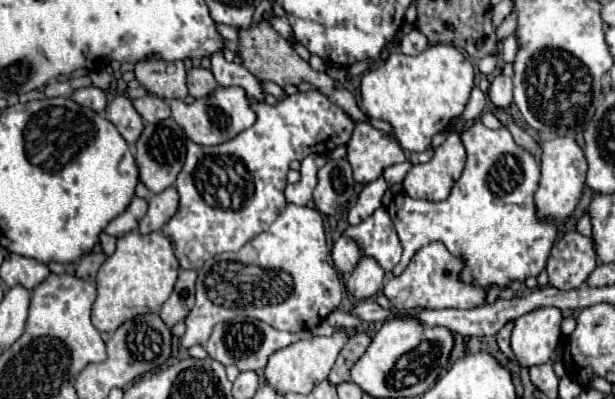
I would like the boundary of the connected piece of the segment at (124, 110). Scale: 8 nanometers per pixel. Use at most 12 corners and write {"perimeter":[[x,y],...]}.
{"perimeter":[[117,95],[107,119],[129,145],[143,131],[143,119],[131,99]]}

